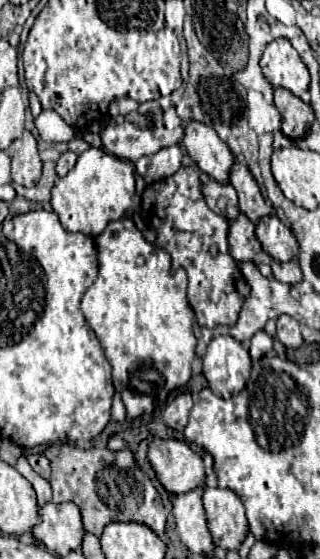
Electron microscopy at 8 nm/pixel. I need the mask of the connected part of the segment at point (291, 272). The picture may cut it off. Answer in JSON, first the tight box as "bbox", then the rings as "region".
{"bbox":[271,260,303,286],"region":[[[273,260],[271,268],[273,268],[273,276],[279,282],[285,282],[285,284],[293,286],[293,284],[299,284],[303,280],[303,274],[301,274],[301,268],[299,268],[297,260],[291,260],[291,262],[285,262],[285,264]]]}

